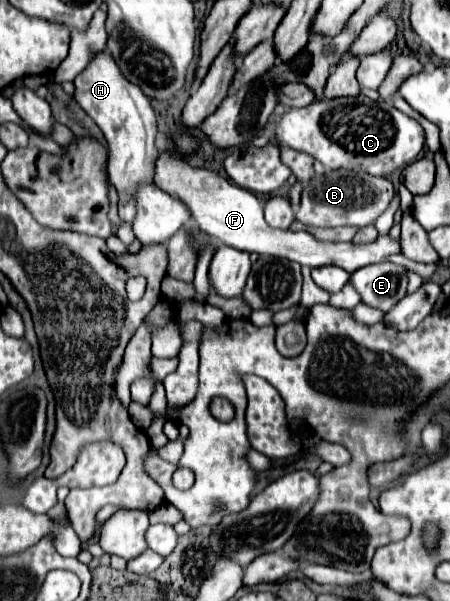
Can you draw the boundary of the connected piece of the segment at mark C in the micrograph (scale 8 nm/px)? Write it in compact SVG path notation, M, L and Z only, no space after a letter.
M364 94L354 96L354 98L320 100L320 102L312 102L306 108L294 108L280 118L280 122L276 126L276 138L294 150L312 154L316 160L320 160L330 170L338 170L338 168L364 170L372 176L386 176L386 178L392 172L414 162L418 158L420 150L424 148L424 128L416 120L402 114L392 104L386 104L382 100L378 104Z

